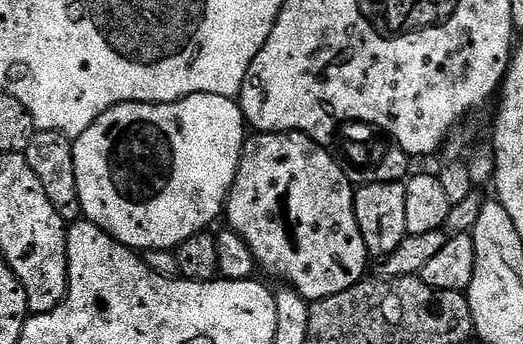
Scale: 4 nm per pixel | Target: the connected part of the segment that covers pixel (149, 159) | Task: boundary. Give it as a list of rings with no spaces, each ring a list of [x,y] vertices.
[[[191,94],[179,98],[176,102],[123,102],[110,108],[86,128],[86,132],[79,134],[72,143],[74,152],[74,176],[78,180],[78,200],[83,217],[96,226],[101,226],[111,238],[121,242],[124,246],[131,246],[137,252],[144,250],[175,251],[190,236],[207,231],[208,226],[216,217],[223,215],[226,210],[228,196],[232,192],[232,185],[236,182],[236,173],[240,167],[240,157],[244,154],[246,141],[246,123],[244,114],[240,111],[240,104],[236,98],[227,98],[217,94]]]

